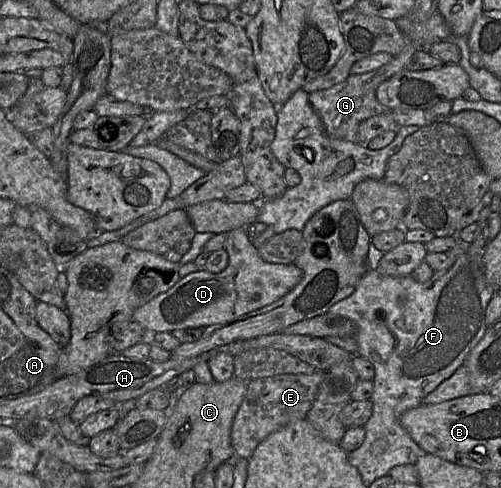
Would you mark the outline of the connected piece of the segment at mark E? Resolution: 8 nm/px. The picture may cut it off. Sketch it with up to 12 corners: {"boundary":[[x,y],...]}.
{"boundary":[[325,371],[248,381],[231,428],[249,459],[306,419]]}

